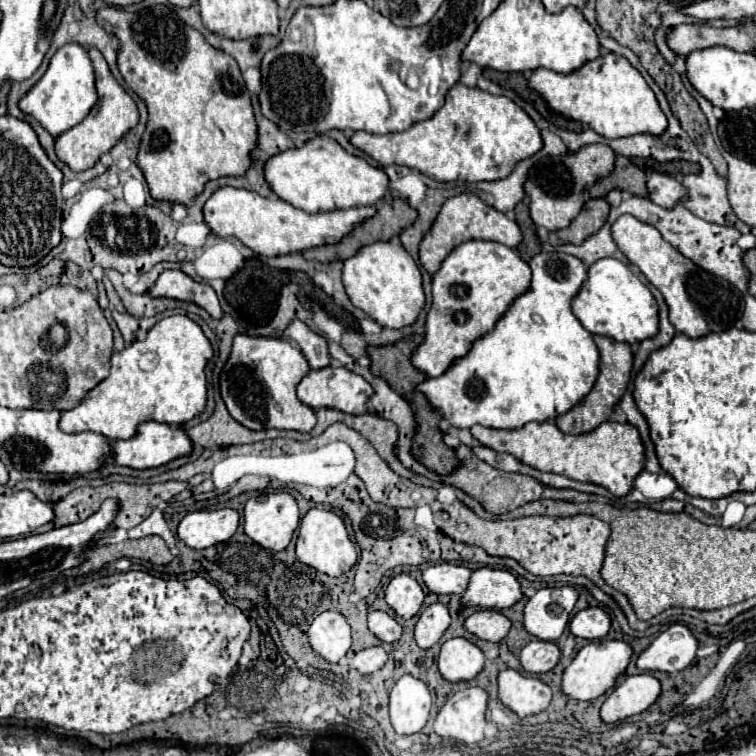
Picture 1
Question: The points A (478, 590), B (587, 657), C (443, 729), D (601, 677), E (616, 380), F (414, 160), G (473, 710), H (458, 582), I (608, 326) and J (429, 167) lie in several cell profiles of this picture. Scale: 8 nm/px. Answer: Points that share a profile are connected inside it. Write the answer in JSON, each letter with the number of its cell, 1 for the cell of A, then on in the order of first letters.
{"A":1,"B":2,"C":3,"D":2,"E":4,"F":5,"G":3,"H":6,"I":7,"J":5}

